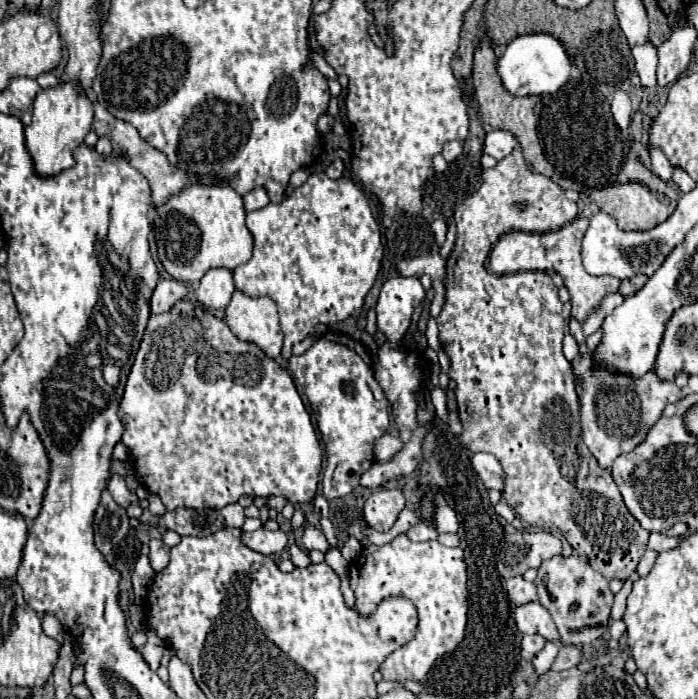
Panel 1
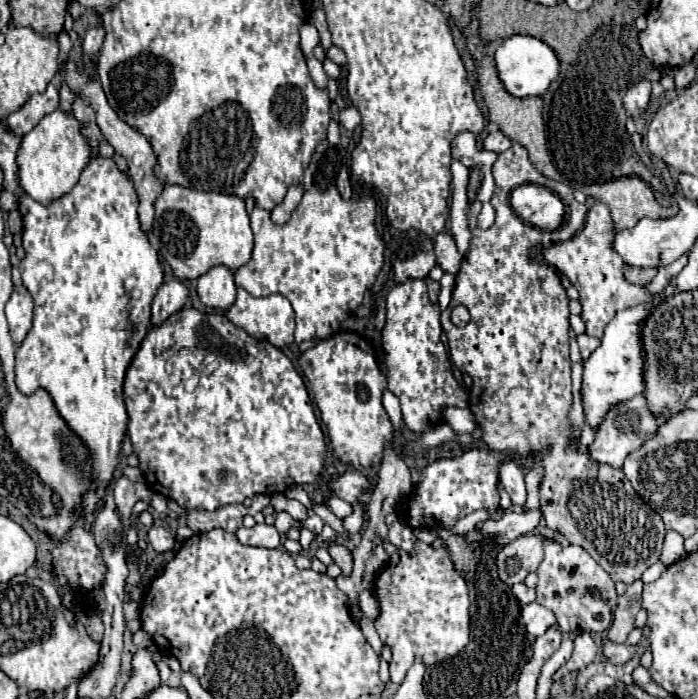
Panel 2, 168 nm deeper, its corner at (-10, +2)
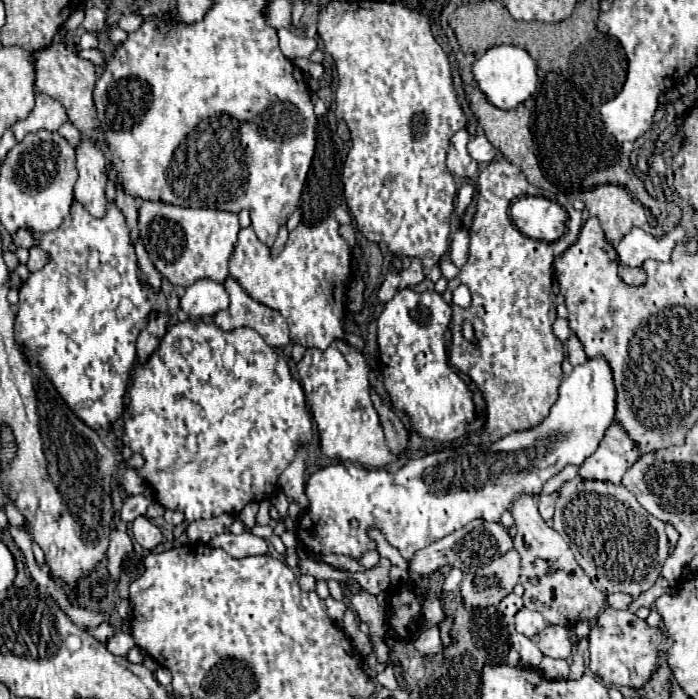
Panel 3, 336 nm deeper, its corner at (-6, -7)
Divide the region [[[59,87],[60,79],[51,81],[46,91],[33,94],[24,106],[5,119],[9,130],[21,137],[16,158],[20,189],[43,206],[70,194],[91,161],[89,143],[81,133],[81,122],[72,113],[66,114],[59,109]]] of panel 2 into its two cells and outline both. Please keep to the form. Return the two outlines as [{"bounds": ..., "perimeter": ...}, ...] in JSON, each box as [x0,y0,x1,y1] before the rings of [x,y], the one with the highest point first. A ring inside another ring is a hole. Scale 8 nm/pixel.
[{"bounds":[5,79,60,137],"perimeter":[[[60,79],[51,81],[46,91],[33,94],[24,106],[6,117],[5,125],[18,137],[28,134],[46,114],[59,109],[59,87]]]},{"bounds":[17,109,91,206],"perimeter":[[[61,109],[54,110],[50,114],[46,114],[38,125],[35,126],[28,134],[21,137],[20,147],[17,152],[18,167],[18,184],[24,194],[28,195],[32,200],[40,202],[43,206],[49,206],[51,202],[55,202],[59,198],[70,194],[76,183],[82,175],[82,171],[91,161],[89,143],[81,133],[81,122],[74,118],[72,113],[66,114]]]}]

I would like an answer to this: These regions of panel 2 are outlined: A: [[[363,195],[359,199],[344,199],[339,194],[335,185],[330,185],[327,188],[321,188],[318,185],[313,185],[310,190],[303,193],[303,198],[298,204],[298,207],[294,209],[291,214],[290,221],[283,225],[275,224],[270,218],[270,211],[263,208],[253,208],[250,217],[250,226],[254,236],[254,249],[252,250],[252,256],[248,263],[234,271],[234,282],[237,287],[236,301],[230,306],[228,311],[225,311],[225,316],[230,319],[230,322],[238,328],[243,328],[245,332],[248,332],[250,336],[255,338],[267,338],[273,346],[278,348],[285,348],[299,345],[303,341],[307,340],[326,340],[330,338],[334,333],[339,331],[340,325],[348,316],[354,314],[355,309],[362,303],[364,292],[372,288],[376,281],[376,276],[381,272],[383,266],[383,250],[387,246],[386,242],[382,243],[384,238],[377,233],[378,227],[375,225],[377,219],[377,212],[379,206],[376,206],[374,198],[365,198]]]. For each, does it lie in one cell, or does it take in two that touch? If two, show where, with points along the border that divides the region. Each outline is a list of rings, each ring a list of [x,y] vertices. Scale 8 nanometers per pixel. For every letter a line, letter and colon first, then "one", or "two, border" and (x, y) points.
A: two, border (237, 287), (243, 287), (256, 296), (280, 293), (289, 302), (294, 313), (294, 343)

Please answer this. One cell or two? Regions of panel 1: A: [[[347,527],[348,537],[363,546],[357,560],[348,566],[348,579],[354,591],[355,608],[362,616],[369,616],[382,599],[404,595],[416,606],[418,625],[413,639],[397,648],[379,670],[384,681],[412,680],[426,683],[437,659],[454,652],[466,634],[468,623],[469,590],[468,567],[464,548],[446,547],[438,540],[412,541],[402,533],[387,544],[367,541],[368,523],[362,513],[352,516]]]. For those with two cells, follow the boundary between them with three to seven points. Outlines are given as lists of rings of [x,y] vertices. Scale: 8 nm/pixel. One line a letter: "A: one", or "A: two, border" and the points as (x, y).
A: one

